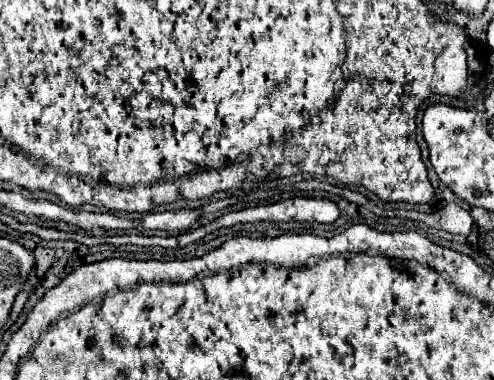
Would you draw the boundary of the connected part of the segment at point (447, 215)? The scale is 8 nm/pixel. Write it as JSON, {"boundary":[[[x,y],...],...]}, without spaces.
{"boundary":[[[448,204],[432,214],[422,214],[422,212],[414,212],[414,220],[420,220],[424,222],[426,226],[432,226],[432,228],[440,228],[440,230],[446,230],[446,232],[452,232],[452,234],[470,234],[472,230],[472,216],[460,208],[458,204]]]}

